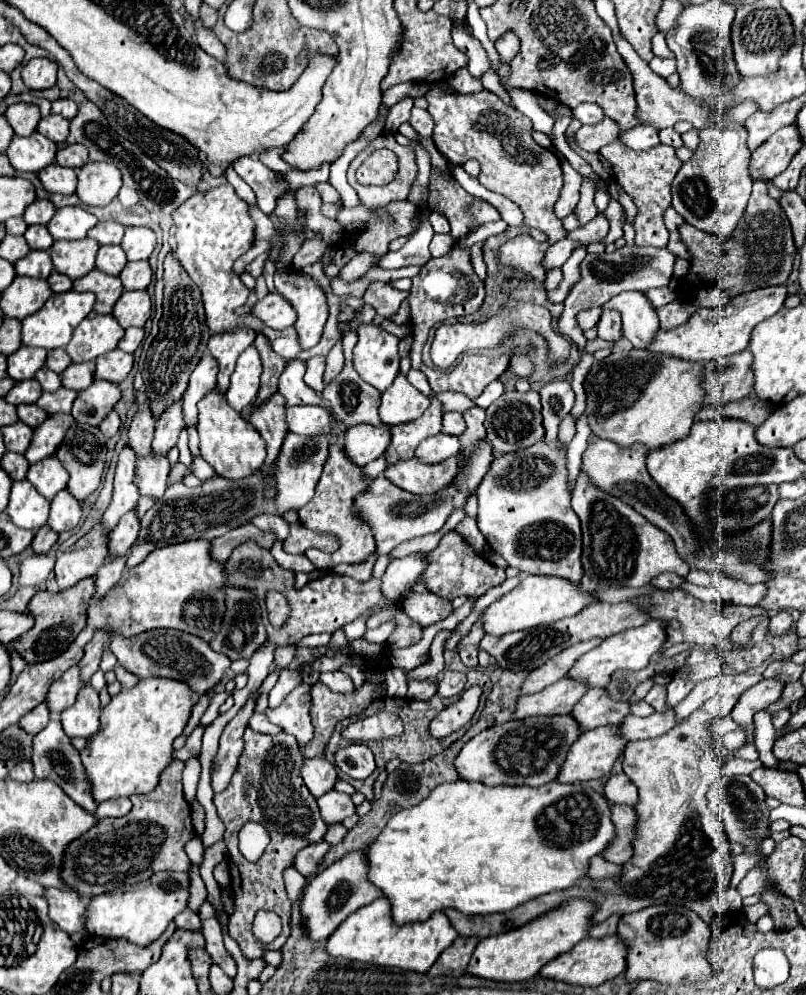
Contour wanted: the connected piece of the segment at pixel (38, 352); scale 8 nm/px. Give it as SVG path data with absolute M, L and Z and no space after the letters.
M21 347L13 355L7 357L7 375L15 381L33 379L35 371L45 365L45 349L33 349L33 347Z

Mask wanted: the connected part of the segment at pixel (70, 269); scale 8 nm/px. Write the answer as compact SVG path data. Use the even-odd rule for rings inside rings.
M89 237L81 241L55 241L49 249L53 269L69 279L79 279L95 267L97 249L99 243Z

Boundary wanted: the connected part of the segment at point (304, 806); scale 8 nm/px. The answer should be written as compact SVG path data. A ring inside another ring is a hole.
M253 729L245 731L245 751L239 759L237 771L229 787L215 795L213 803L217 807L219 819L225 823L225 843L229 851L229 869L231 869L231 893L235 899L235 913L229 917L229 935L239 943L247 959L261 957L269 949L281 949L287 937L291 935L291 901L285 895L283 873L295 861L295 855L307 847L321 843L327 833L327 823L319 815L317 799L309 793L303 783L301 767L305 755L297 739L289 733L263 735ZM247 821L263 823L271 835L271 843L259 861L249 863L241 853L237 853L237 833ZM259 909L271 909L283 919L283 931L273 943L261 943L253 935L253 919Z

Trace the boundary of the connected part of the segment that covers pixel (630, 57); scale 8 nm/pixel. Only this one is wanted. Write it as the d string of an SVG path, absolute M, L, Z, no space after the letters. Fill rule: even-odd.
M615 37L615 43L617 43L617 49L621 53L621 57L625 59L627 67L631 69L633 73L633 81L635 81L635 93L637 93L637 119L639 119L641 125L653 126L657 130L661 130L668 127L673 127L677 121L691 121L693 127L699 131L707 119L707 111L701 111L701 107L697 107L697 103L693 103L693 99L689 99L689 95L685 95L681 89L671 89L667 85L667 81L663 81L659 75L655 75L647 61L643 61L635 49L625 41L625 39L617 39Z

